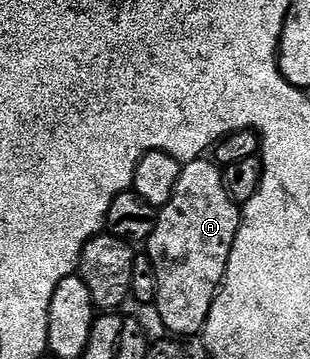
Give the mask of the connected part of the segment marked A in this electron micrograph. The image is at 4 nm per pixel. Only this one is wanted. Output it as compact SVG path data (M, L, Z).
M213 159L185 161L176 190L165 206L157 209L155 229L144 244L145 255L156 270L158 316L175 337L199 335L205 329L242 224L240 205L228 194L222 174Z

